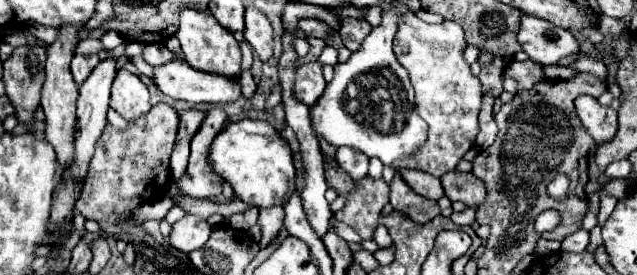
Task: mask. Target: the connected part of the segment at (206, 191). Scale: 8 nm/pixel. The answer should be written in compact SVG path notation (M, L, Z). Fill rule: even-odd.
M212 108L200 126L198 134L192 138L192 154L184 176L174 182L182 196L190 198L212 198L220 194L220 178L212 172L208 164L208 148L214 136L224 128L228 114L220 108Z

